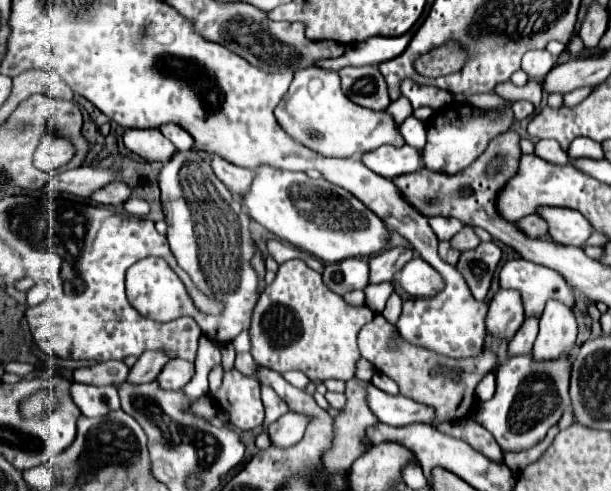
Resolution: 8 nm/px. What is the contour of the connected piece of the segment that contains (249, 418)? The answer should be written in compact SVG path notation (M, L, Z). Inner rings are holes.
M237 368L223 374L221 388L215 392L215 404L227 412L231 424L239 430L253 430L263 424L261 384L255 376L245 376Z

